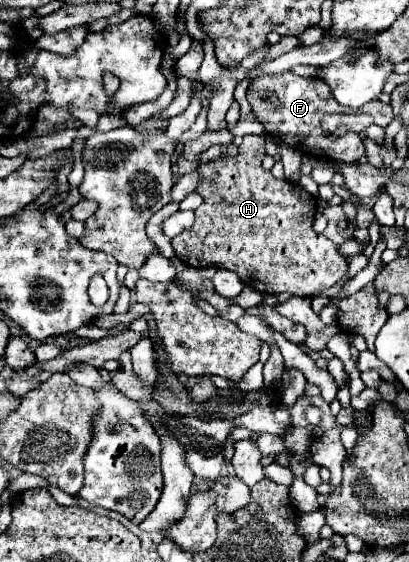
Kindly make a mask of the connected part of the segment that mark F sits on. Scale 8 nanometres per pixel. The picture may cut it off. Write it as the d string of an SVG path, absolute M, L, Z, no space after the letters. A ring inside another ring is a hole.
M293 72L277 78L259 78L251 82L247 100L253 108L255 118L263 124L265 132L291 148L299 148L301 154L333 162L357 162L365 154L363 138L359 134L347 134L335 140L323 134L321 118L325 114L331 114L333 110L341 112L341 104L337 104L329 86L325 86L325 82L321 82L319 78L303 78ZM269 96L275 96L279 104L271 104Z

